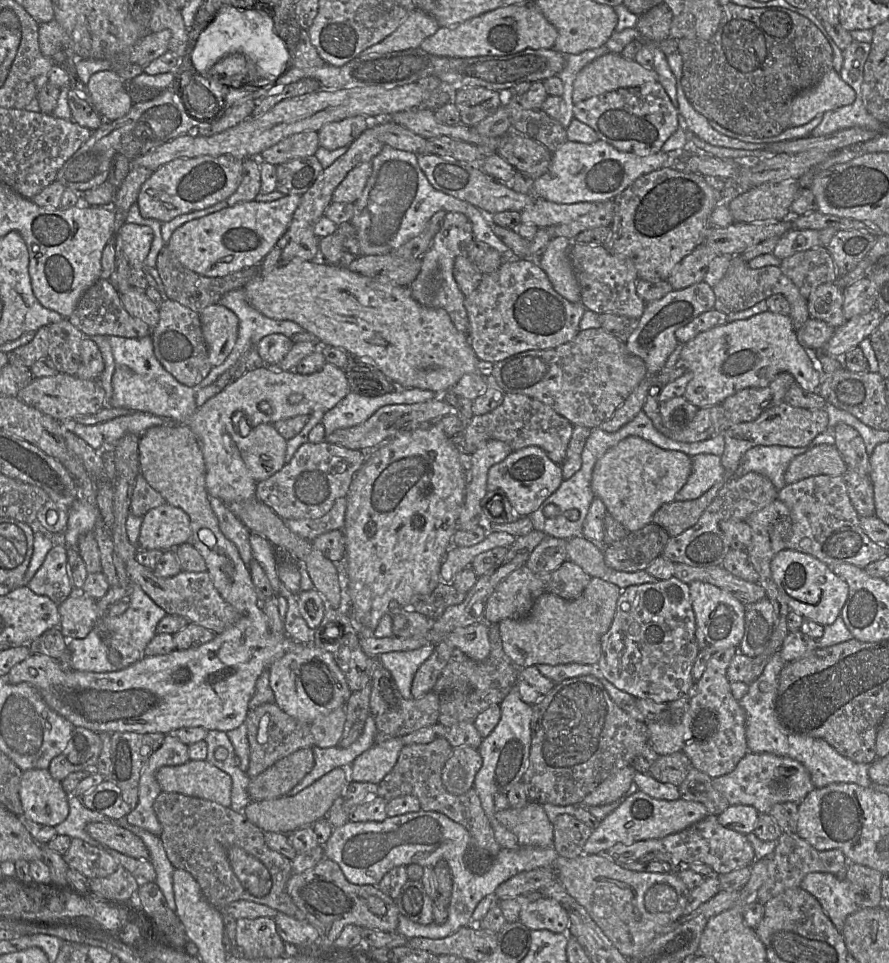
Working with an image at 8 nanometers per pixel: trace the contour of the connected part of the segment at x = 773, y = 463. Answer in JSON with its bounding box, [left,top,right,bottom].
[733,430,835,491]

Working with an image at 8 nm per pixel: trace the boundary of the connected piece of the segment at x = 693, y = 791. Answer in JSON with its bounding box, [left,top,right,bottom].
[678,768,729,815]

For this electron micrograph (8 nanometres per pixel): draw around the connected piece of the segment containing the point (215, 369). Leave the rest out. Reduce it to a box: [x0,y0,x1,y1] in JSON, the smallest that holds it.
[198,289,305,388]

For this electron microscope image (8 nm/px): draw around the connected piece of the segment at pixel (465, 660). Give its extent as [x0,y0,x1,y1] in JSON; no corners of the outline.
[433,624,517,728]

